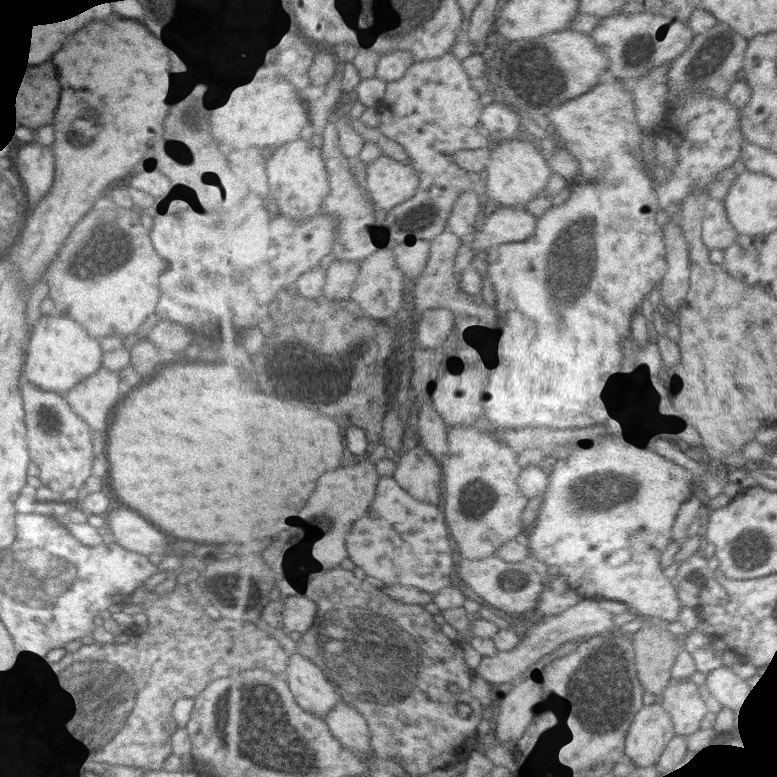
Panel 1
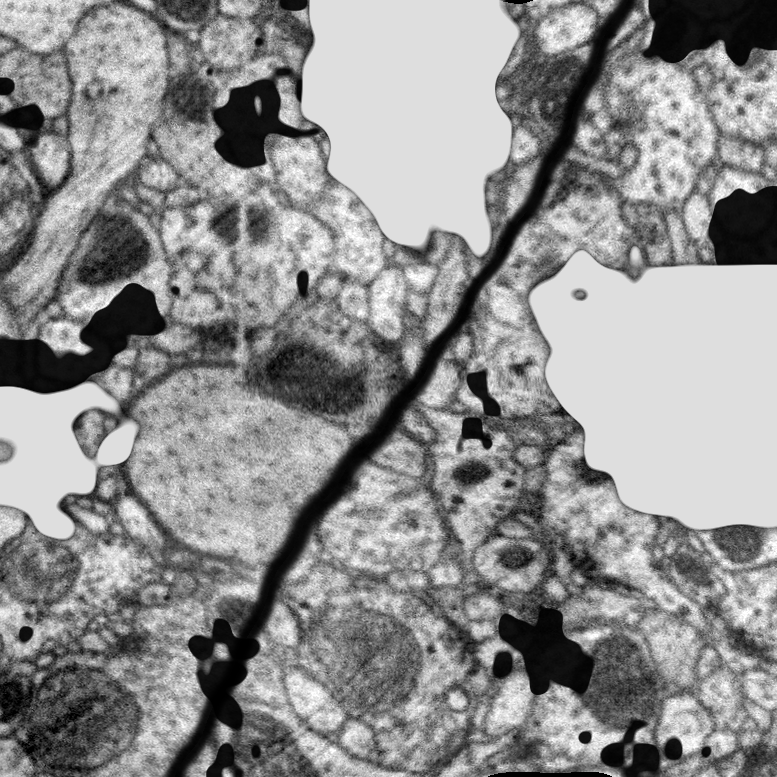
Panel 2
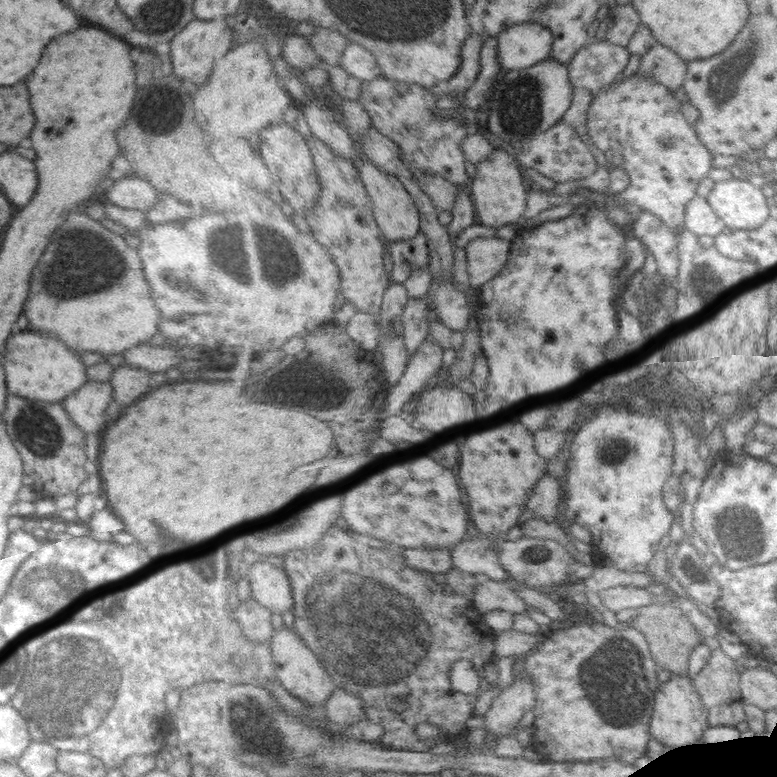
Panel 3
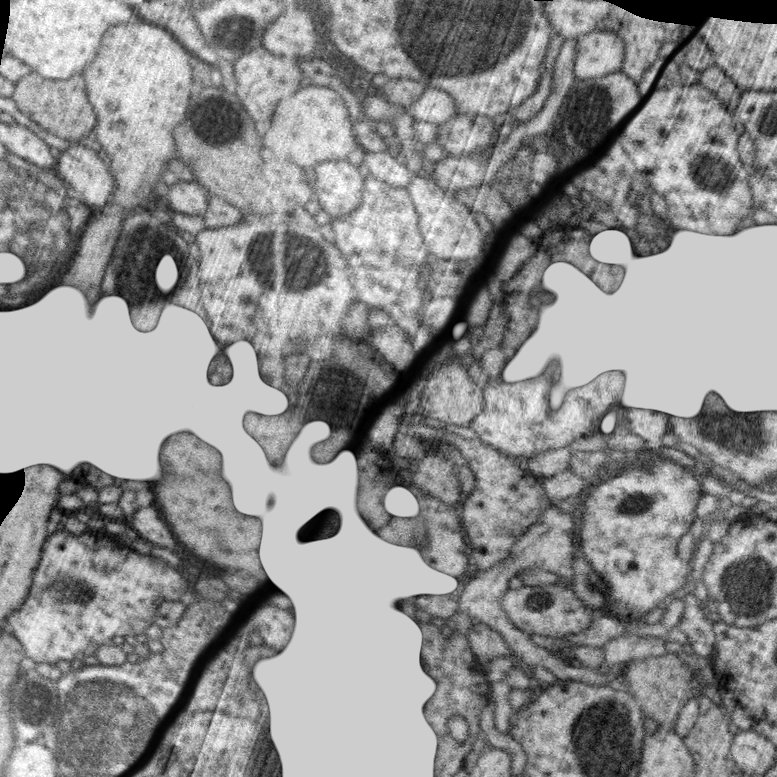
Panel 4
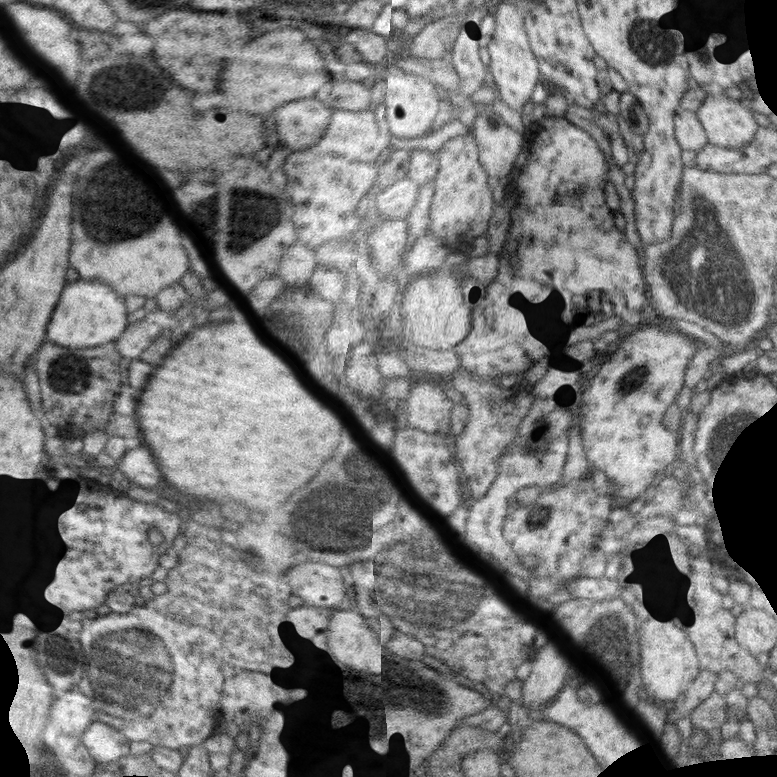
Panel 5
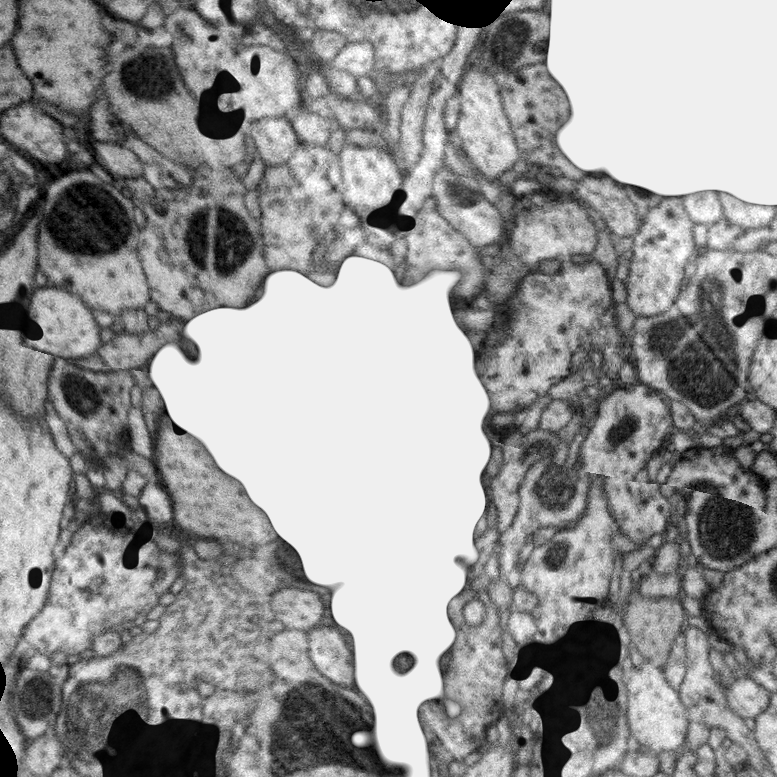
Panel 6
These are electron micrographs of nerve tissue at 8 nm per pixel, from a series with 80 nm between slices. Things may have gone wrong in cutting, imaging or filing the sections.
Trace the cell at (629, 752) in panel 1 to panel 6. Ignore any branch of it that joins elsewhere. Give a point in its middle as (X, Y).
(659, 719)

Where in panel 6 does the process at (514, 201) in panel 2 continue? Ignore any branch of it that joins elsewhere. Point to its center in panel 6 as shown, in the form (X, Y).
(489, 141)

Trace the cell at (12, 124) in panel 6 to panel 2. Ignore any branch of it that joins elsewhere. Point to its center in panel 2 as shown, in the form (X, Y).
(49, 154)

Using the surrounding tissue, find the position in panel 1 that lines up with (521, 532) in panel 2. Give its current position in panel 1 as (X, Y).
(522, 559)

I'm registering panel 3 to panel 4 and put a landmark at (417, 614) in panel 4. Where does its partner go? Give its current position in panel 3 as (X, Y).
(411, 565)

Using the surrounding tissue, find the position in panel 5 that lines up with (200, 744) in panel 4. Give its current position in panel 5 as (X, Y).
(250, 703)

